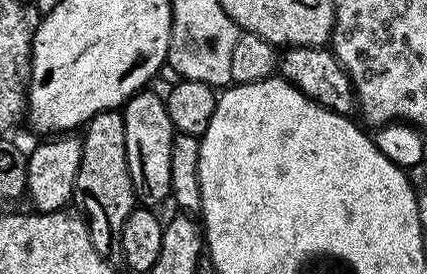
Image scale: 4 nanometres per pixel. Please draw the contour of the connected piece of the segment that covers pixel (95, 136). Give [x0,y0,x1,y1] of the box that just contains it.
[74,110,136,252]

